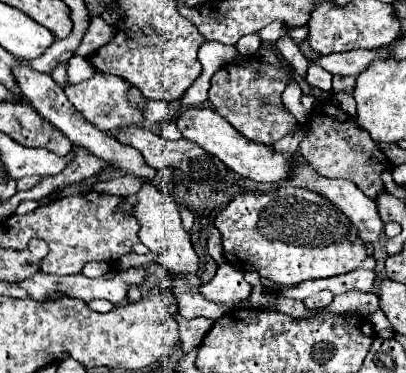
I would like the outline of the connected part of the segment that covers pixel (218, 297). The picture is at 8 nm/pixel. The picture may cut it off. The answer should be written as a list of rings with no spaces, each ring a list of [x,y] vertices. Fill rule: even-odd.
[[[223,262],[213,280],[199,286],[199,294],[211,302],[221,302],[221,306],[235,308],[251,294],[251,286],[245,282],[243,272],[233,268],[229,262]]]

